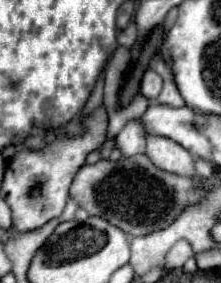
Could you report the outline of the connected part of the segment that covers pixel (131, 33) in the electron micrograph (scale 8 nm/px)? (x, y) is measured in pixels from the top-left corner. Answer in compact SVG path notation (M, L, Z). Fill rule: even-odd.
M129 23L129 27L117 35L117 41L119 41L119 45L133 47L137 43L137 27L135 27L135 23Z

